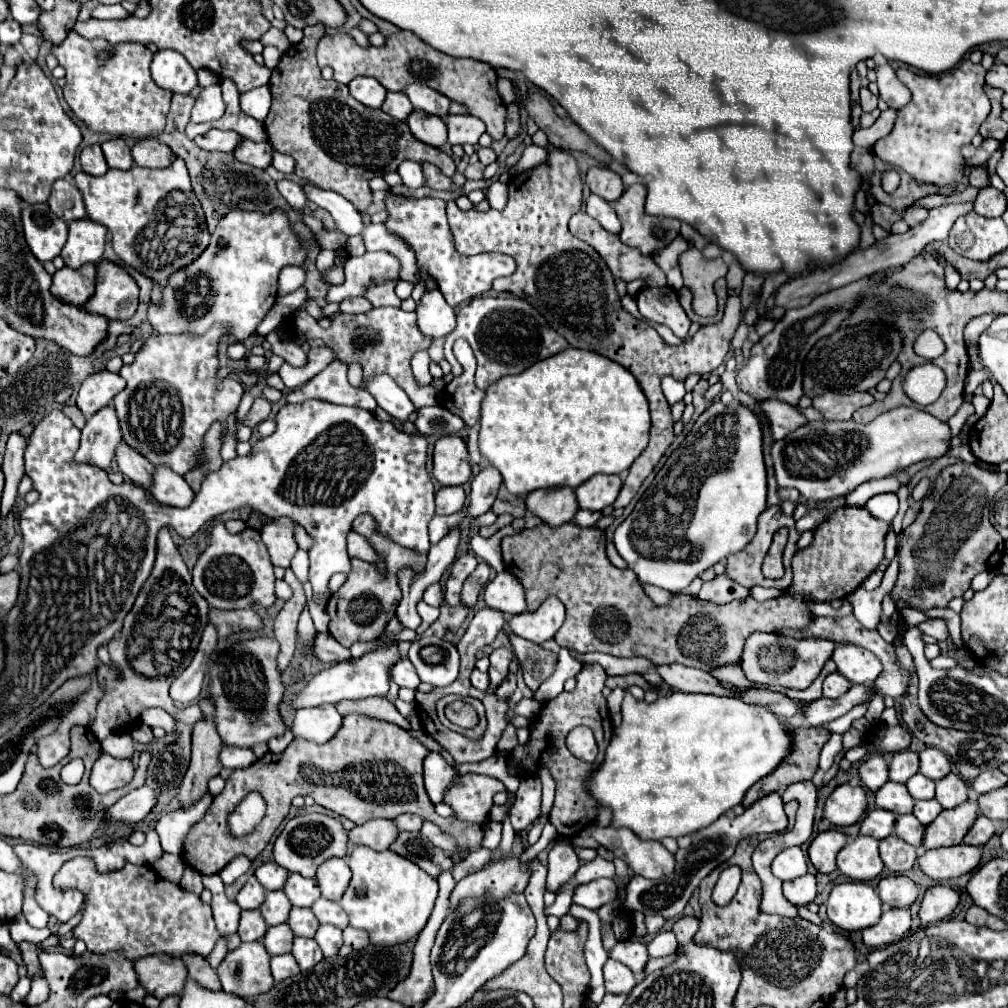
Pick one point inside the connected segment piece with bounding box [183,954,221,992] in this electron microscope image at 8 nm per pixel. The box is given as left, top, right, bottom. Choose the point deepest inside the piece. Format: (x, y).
(199, 969)

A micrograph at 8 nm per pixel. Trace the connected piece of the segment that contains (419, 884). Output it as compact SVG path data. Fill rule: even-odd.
M357 846L351 852L349 868L353 878L339 904L349 914L353 928L369 932L371 944L401 944L423 930L433 912L439 890L435 878L391 850L377 852L367 846Z

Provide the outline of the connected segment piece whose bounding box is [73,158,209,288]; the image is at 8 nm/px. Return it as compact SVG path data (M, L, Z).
M177 158L169 168L163 170L147 170L141 166L133 166L131 170L109 170L101 178L93 178L85 172L75 174L75 186L81 190L83 204L87 218L93 222L103 224L111 236L113 236L113 250L117 258L135 270L139 270L143 276L151 278L159 288L175 274L175 270L185 268L195 260L195 256L201 256L201 252L209 244L209 232L206 229L203 211L195 211L193 228L201 228L197 242L191 246L187 254L179 254L179 246L183 246L183 236L175 236L171 232L177 232L177 218L183 218L183 202L175 206L171 202L173 192L185 192L189 198L193 198L187 166L181 158Z

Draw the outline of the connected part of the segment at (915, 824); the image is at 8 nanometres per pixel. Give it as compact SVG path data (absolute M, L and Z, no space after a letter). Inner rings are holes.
M903 814L903 816L897 816L895 834L903 838L907 844L913 844L915 848L919 848L925 836L925 826L913 814Z

